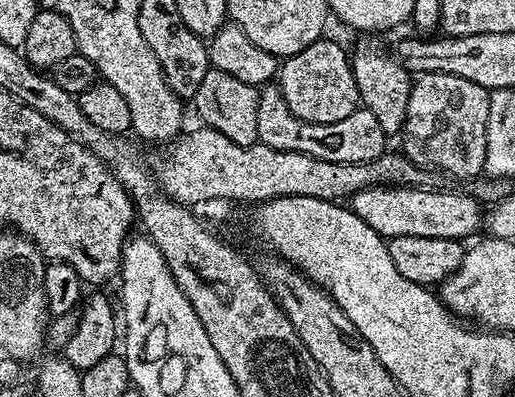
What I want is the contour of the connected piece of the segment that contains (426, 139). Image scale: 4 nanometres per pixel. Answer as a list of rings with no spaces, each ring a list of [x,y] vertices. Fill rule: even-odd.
[[[425,73],[414,77],[409,94],[409,110],[401,139],[401,151],[419,168],[444,172],[470,182],[485,172],[485,130],[489,130],[491,92],[457,74]]]

